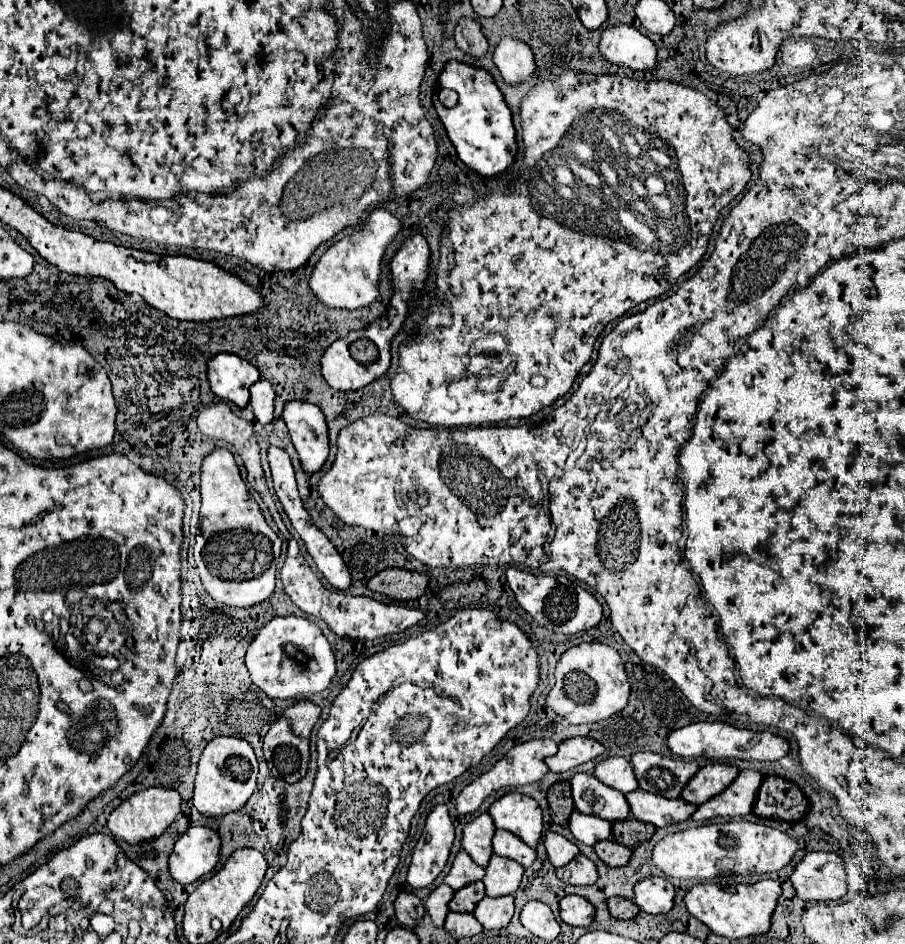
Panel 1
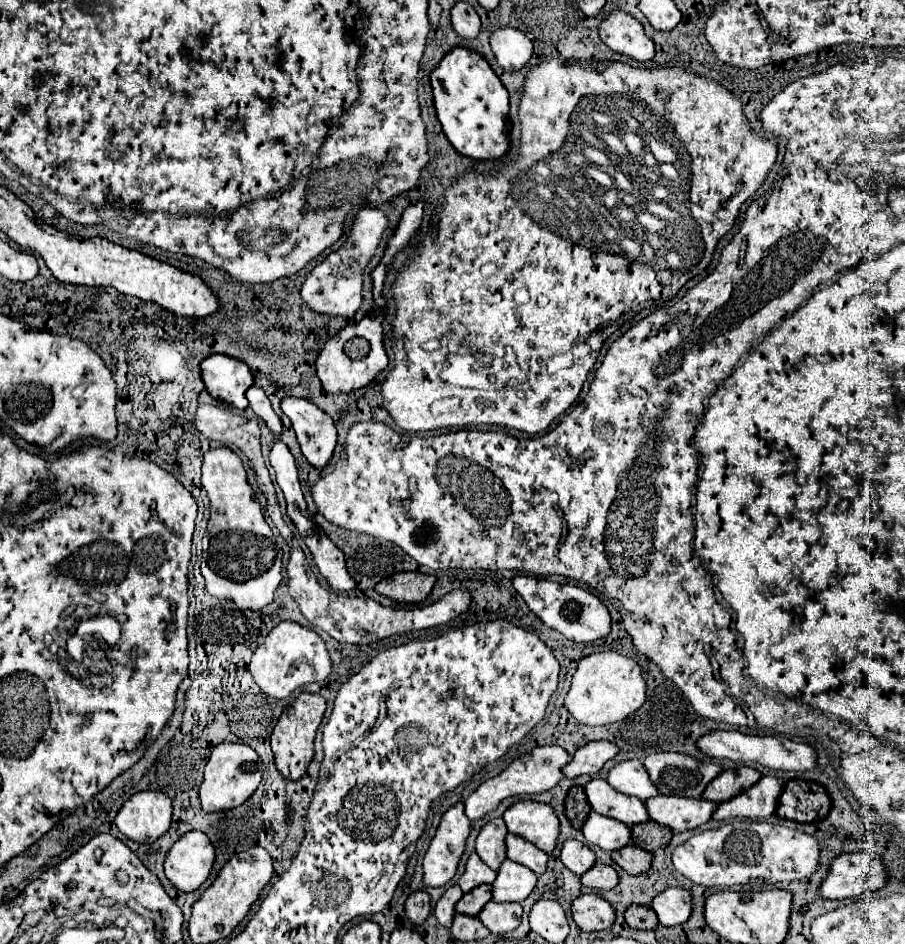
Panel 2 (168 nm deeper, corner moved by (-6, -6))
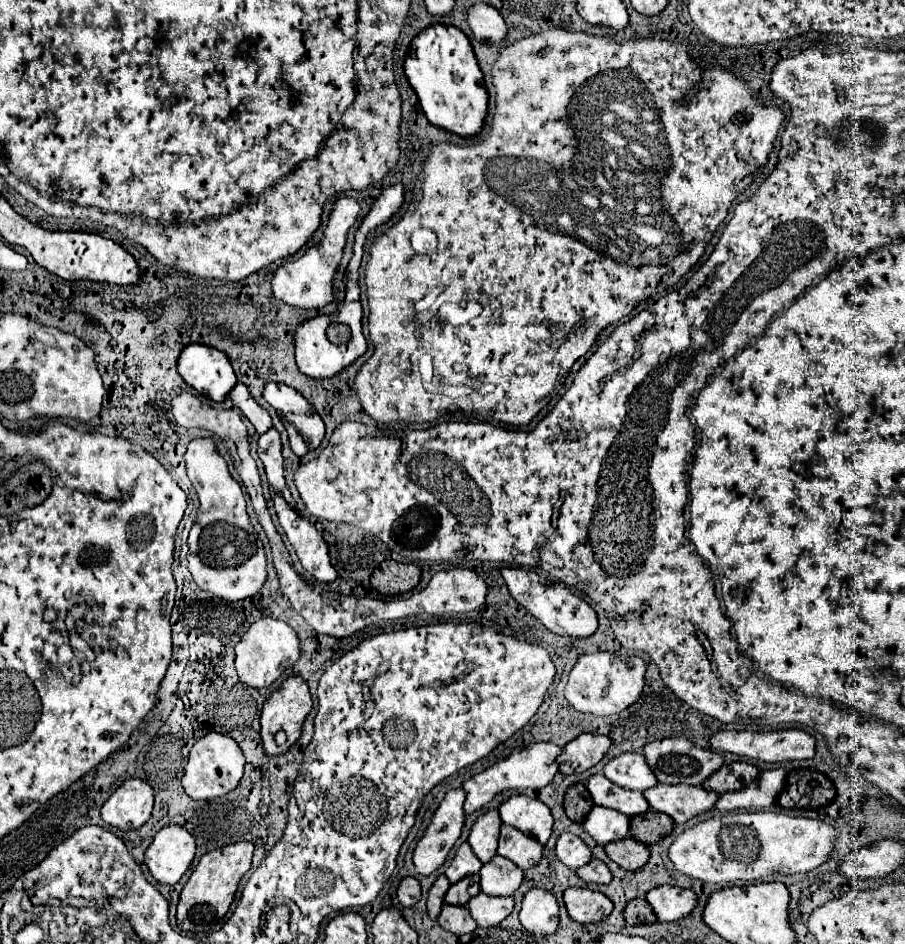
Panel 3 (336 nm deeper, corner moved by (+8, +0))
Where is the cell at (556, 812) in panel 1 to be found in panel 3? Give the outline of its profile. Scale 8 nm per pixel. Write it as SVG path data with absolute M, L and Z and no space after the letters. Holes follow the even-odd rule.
M572 784L566 790L564 796L564 812L572 822L582 822L594 802L590 800L590 794L584 790L584 784Z

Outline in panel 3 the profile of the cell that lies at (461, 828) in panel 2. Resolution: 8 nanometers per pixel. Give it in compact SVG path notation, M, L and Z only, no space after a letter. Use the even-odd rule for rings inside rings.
M460 788L450 790L432 814L432 820L424 836L418 840L412 856L418 874L430 876L444 864L450 848L458 840L464 826L464 798L466 796Z

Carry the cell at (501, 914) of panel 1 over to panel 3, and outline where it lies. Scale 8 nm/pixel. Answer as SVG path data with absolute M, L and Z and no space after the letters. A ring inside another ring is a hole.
M480 892L478 896L474 896L468 902L468 908L470 908L470 914L478 926L490 928L510 916L510 912L514 908L514 898L512 896L496 898L496 896L488 896L488 894Z

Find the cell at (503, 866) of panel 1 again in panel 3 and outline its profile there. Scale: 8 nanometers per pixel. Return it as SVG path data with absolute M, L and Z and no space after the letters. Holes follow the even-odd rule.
M494 856L480 870L480 890L490 896L510 896L522 884L524 872L508 858Z

